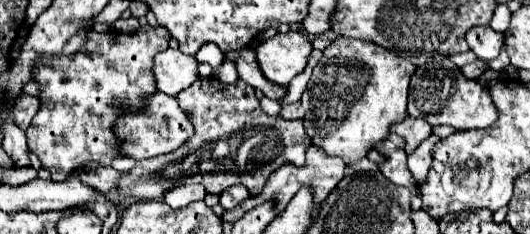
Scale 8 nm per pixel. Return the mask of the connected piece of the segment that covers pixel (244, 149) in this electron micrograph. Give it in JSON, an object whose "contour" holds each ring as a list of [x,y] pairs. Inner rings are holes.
{"contour":[[[199,77],[191,87],[177,95],[177,101],[181,111],[189,113],[191,117],[195,129],[193,137],[171,153],[137,161],[137,165],[123,173],[117,181],[117,191],[121,197],[143,201],[163,199],[165,191],[187,183],[201,183],[205,191],[213,195],[241,183],[247,187],[249,195],[257,195],[273,171],[287,163],[297,167],[305,163],[305,149],[309,147],[311,139],[305,135],[303,121],[285,121],[279,115],[265,115],[253,87],[241,79],[233,85],[225,85],[215,77]],[[217,141],[227,141],[227,157],[211,157],[211,149],[217,145]]]}

